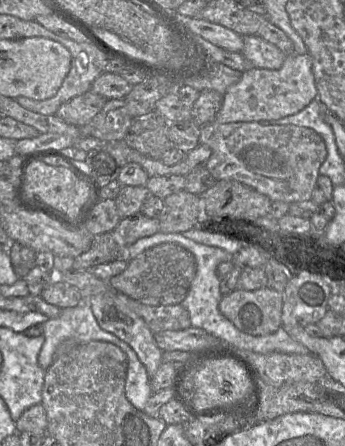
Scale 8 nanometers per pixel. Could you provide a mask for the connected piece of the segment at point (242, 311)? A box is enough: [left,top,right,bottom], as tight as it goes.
[220,288,283,336]

